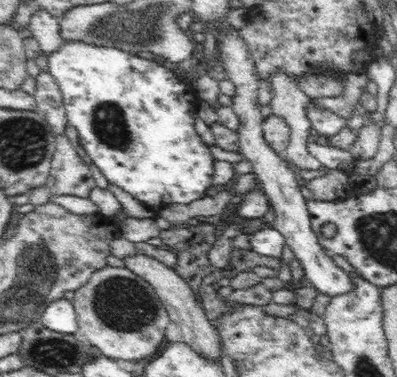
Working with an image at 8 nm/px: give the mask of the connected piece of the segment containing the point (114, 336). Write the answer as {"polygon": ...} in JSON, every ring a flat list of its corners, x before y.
{"polygon":[[106,266,97,269,90,279,74,290,74,298,71,301,77,313,79,335,97,351,109,359,118,361,141,361,158,353,162,347,167,345,164,331,171,322,170,316,162,302,155,294,154,288,139,275,136,275,131,269,125,267]]}

